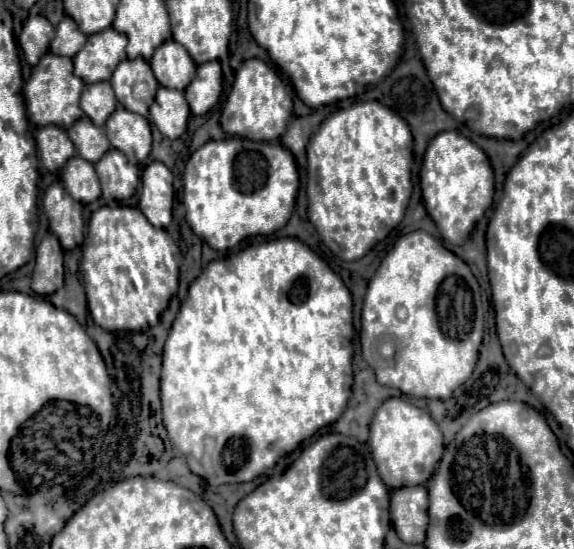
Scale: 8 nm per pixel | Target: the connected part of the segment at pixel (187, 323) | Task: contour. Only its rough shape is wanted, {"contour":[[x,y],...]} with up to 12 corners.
{"contour":[[303,241],[189,285],[163,425],[263,475],[345,411],[349,289]]}

